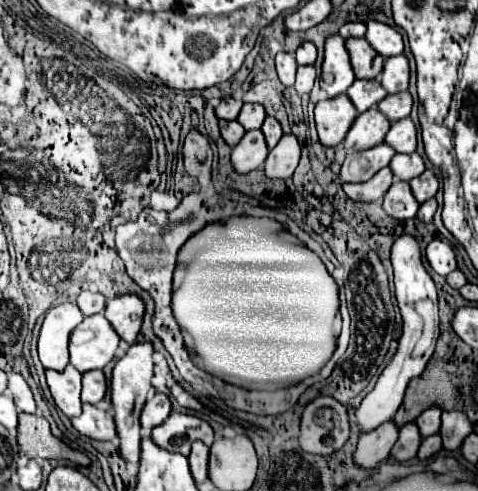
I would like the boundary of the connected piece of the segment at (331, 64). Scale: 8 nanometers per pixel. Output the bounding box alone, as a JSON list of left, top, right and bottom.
[321,35,355,99]

